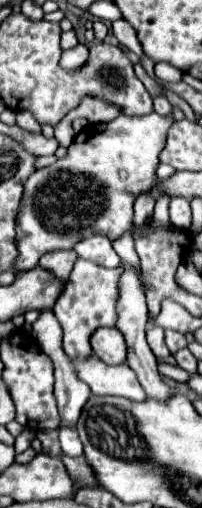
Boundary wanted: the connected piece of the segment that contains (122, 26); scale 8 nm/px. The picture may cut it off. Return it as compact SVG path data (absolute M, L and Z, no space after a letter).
M124 19L114 21L114 23L112 23L112 33L114 33L114 37L116 37L122 45L126 45L132 53L136 53L138 57L144 55L142 45L140 45L140 41L138 41L138 37L136 37L136 31L132 29L132 25L128 25L128 21L124 21Z

